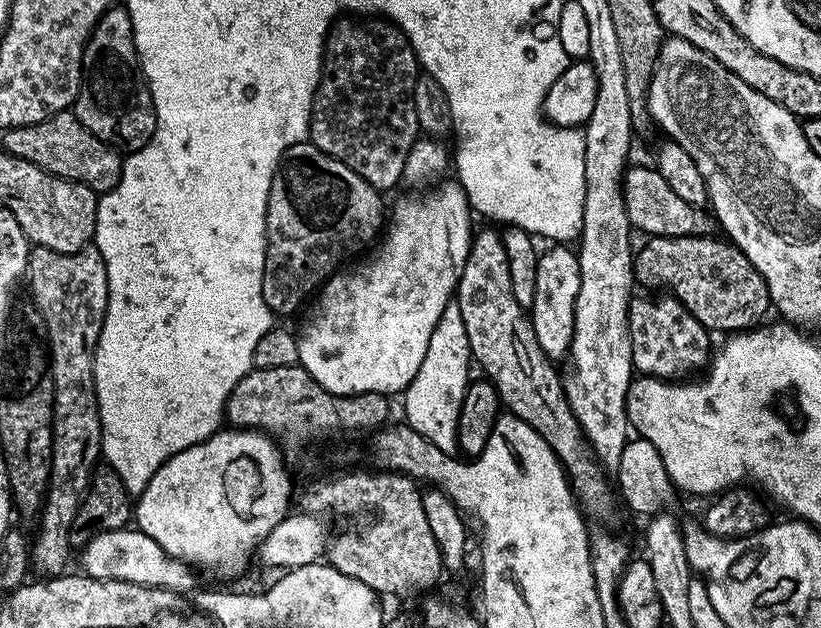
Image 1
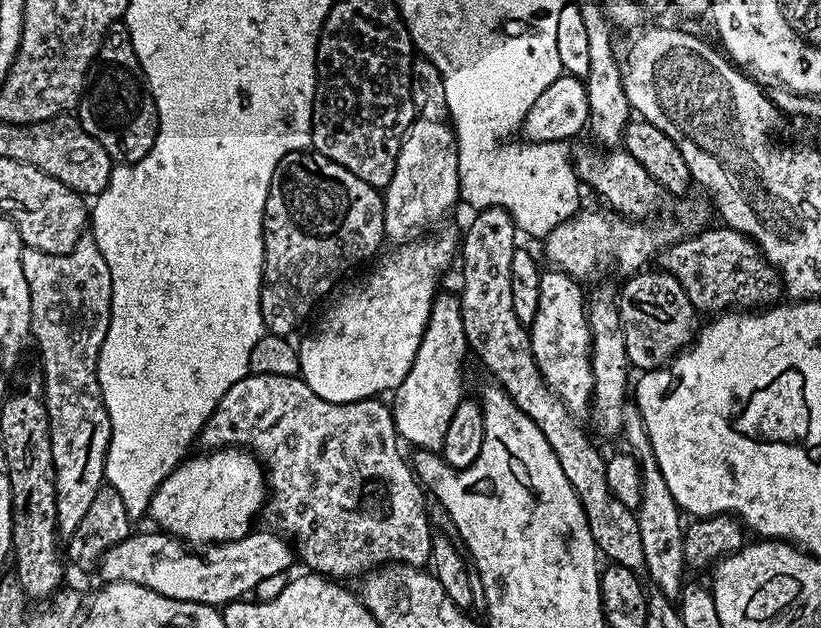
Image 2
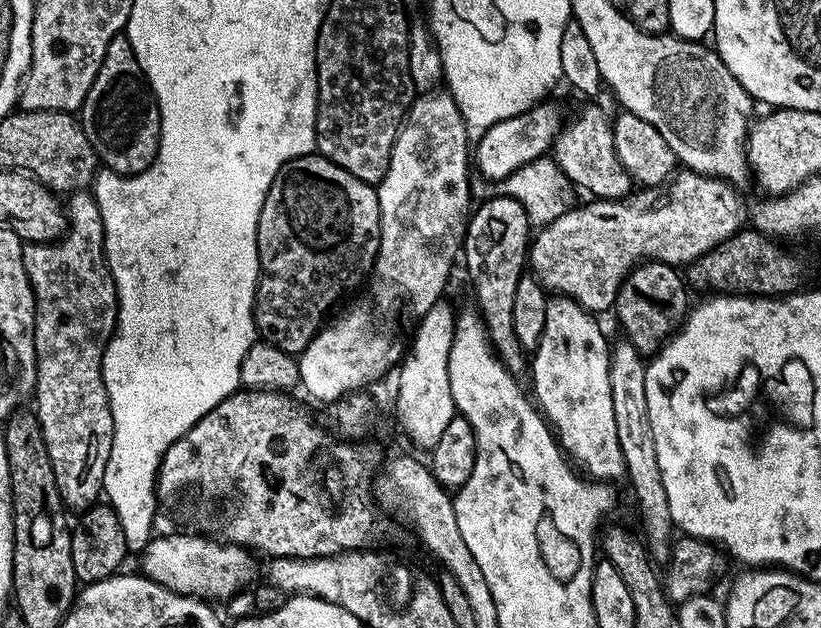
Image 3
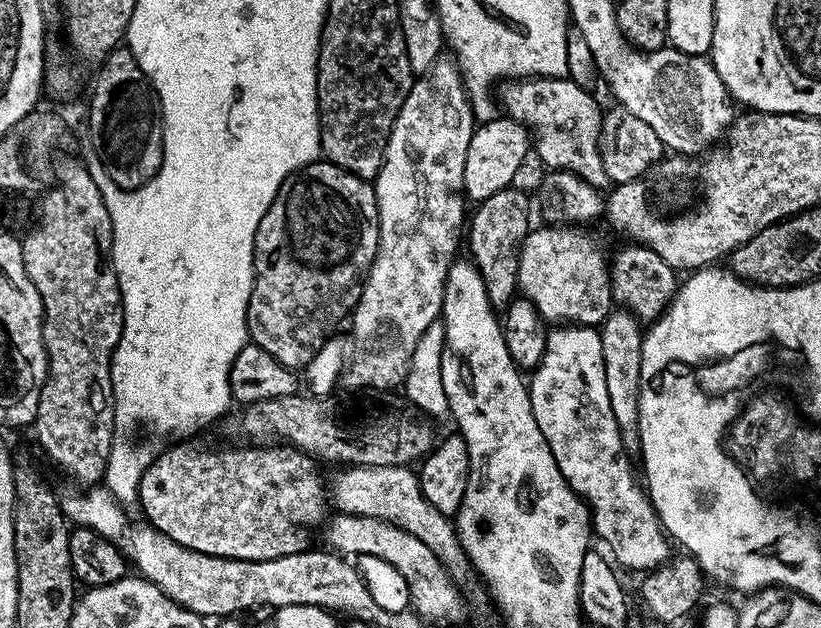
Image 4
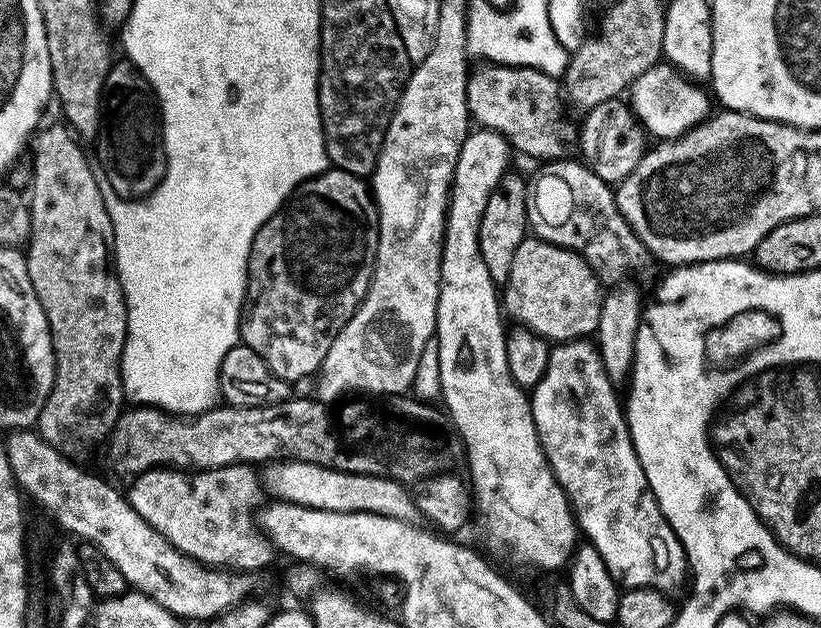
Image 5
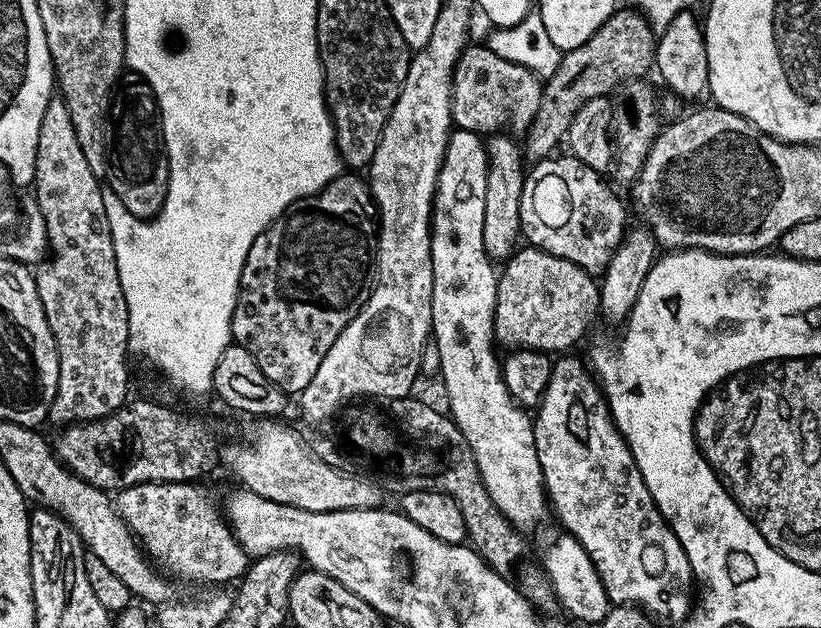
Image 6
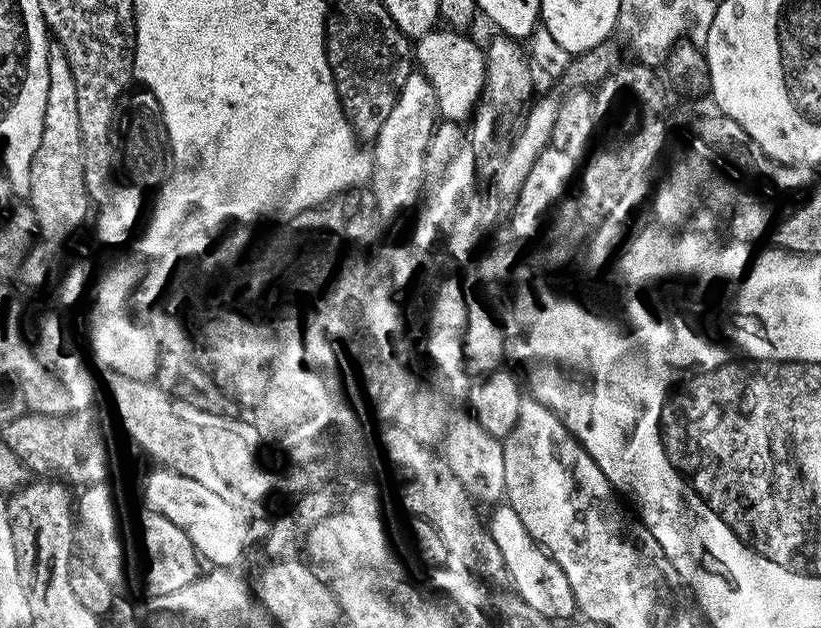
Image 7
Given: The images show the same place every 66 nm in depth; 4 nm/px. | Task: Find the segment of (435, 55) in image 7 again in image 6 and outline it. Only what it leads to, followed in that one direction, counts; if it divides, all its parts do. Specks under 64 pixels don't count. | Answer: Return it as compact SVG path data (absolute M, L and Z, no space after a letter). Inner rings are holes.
M469 43L464 53L461 54L460 61L456 64L456 74L452 78L452 120L455 127L477 134L485 134L484 132L496 134L504 129L512 134L527 133L544 94L544 84L540 80L541 77L537 73L531 72L526 66L510 62L506 58L494 54L492 48L483 43L480 44Z

